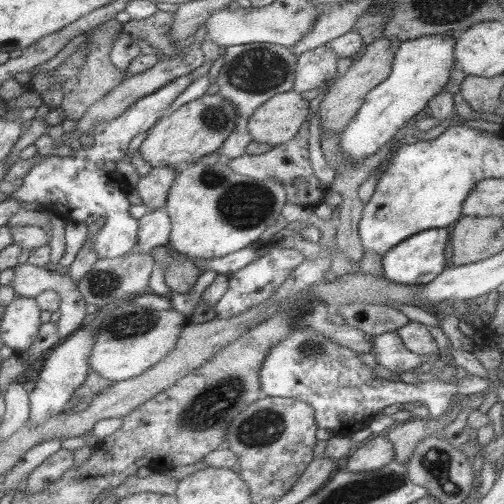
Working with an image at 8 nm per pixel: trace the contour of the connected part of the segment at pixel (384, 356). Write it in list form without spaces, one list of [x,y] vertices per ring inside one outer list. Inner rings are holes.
[[[396,331],[385,332],[372,338],[371,353],[375,355],[378,364],[395,372],[411,371],[415,366],[420,366],[423,358],[407,350]]]

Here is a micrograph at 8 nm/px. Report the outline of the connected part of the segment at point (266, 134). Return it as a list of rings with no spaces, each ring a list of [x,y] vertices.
[[[293,89],[274,94],[260,104],[246,122],[252,140],[272,147],[291,140],[309,112],[308,101]]]

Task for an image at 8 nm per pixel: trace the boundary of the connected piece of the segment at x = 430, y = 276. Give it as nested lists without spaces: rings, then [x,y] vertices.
[[[431,228],[417,232],[393,248],[389,248],[382,256],[383,277],[391,282],[406,285],[427,284],[434,280],[445,268],[445,244],[447,244],[446,228]]]

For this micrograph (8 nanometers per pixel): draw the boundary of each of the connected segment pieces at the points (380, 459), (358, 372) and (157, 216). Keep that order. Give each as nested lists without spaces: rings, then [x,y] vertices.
[[[382,434],[370,436],[367,440],[352,449],[341,462],[347,472],[369,472],[381,468],[394,460],[393,445]]]
[[[311,328],[305,330],[293,330],[287,338],[281,342],[273,344],[262,360],[259,371],[260,389],[262,396],[267,397],[291,397],[295,400],[306,402],[314,410],[316,427],[323,428],[332,432],[333,435],[351,436],[353,432],[364,428],[372,418],[380,415],[383,408],[390,404],[403,404],[420,402],[426,406],[431,418],[440,418],[448,413],[451,405],[451,397],[460,394],[463,399],[465,396],[484,392],[490,382],[487,378],[477,377],[466,373],[462,381],[458,384],[445,384],[445,382],[433,378],[426,382],[407,384],[399,381],[394,376],[380,375],[373,372],[373,367],[365,366],[360,359],[360,354],[339,346],[339,344],[328,342],[325,336],[311,332]]]
[[[165,208],[149,211],[138,220],[138,240],[134,252],[149,254],[151,249],[164,246],[170,234],[170,219]]]

